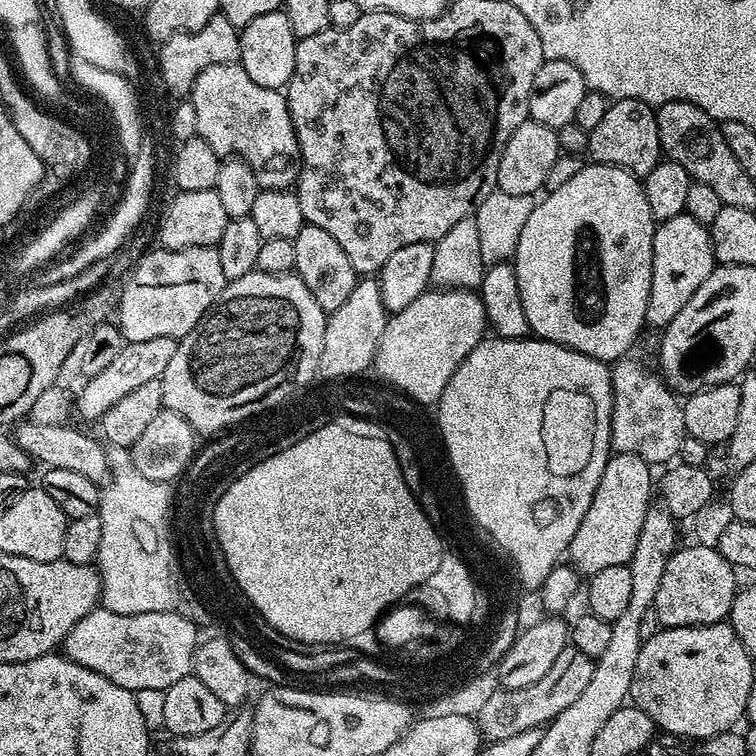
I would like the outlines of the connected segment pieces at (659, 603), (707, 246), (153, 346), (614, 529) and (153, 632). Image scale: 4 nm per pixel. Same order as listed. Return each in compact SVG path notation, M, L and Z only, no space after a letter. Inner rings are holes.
M693 542L688 546L677 547L675 554L666 562L666 574L662 574L662 583L658 585L654 607L664 628L697 628L727 621L738 591L737 569L722 558L719 550Z
M661 220L655 227L654 258L652 259L652 277L650 278L650 298L646 306L645 325L649 329L662 330L694 298L694 290L710 278L718 261L712 250L712 235L702 222L692 224L671 224Z
M166 337L150 338L146 342L133 344L125 343L115 355L114 362L110 362L100 374L83 381L84 389L80 393L77 391L74 396L75 411L77 413L80 411L80 416L84 420L99 421L100 416L106 414L109 406L118 398L122 398L122 394L134 390L134 386L142 386L142 382L161 379L166 366L170 366L170 358L174 358L177 343L174 338Z
M616 452L609 456L606 470L602 470L602 482L598 482L598 490L594 490L594 498L590 502L590 510L586 510L586 518L582 518L582 526L578 526L578 534L570 542L566 553L566 560L577 573L585 577L598 574L598 570L606 570L606 566L622 566L634 554L634 546L638 542L638 533L642 530L642 522L646 519L648 507L644 500L653 503L654 476L653 469L638 454Z
M97 606L93 612L86 614L86 618L82 618L72 627L70 634L66 634L62 652L69 660L78 662L78 666L86 666L86 670L94 670L102 674L102 678L110 678L114 686L122 686L134 693L138 690L165 689L192 675L192 663L198 643L196 631L197 625L175 610L150 614L116 614L109 608Z

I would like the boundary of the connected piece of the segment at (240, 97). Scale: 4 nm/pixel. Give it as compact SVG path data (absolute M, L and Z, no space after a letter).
M240 63L206 66L190 93L197 118L195 135L203 138L206 146L221 158L236 157L247 163L264 190L277 187L276 96L277 89L258 86Z

